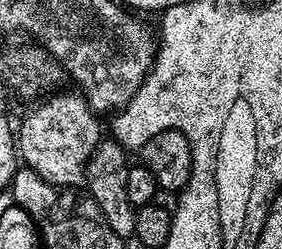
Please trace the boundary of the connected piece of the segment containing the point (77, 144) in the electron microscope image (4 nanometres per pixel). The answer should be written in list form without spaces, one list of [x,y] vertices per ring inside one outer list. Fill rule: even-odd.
[[[59,93],[48,94],[42,102],[35,105],[40,105],[40,107],[33,108],[31,116],[29,116],[20,127],[18,124],[17,155],[22,162],[24,159],[24,161],[27,162],[24,164],[26,164],[30,170],[36,171],[45,182],[51,184],[51,186],[56,189],[64,189],[63,187],[71,187],[74,183],[82,184],[84,182],[87,174],[87,162],[91,159],[92,153],[101,142],[101,136],[99,136],[100,116],[91,110],[91,106],[87,104],[82,94],[55,94]]]

